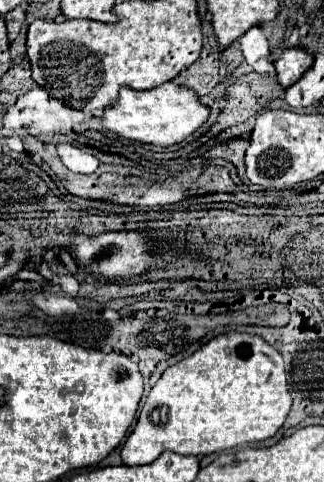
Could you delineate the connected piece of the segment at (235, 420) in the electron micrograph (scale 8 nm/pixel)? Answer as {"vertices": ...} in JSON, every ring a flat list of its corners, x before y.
{"vertices":[[219,334,189,358,169,366,151,388,137,426,121,448,123,464,141,466,171,450,205,456,247,442,267,440,283,426,291,408,283,356,261,336]]}

